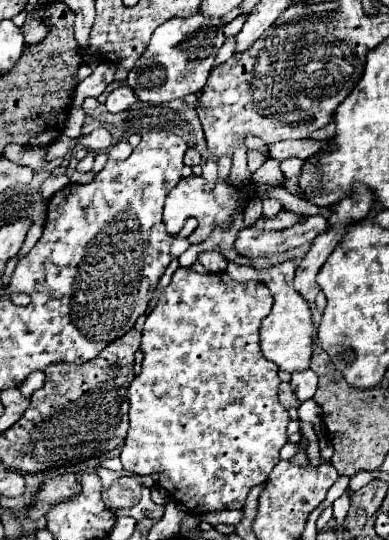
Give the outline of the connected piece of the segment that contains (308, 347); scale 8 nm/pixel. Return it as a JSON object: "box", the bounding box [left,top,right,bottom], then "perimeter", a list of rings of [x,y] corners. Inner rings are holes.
{"box":[226,259,314,373],"perimeter":[[[286,259],[286,261],[266,267],[266,269],[258,269],[252,265],[238,265],[238,263],[228,263],[228,267],[226,267],[226,273],[230,277],[234,277],[238,281],[260,281],[270,289],[270,293],[274,297],[274,305],[272,305],[270,315],[264,317],[260,323],[260,349],[266,359],[270,359],[272,363],[278,365],[278,369],[288,371],[288,373],[308,369],[310,355],[312,355],[312,339],[310,337],[314,331],[310,307],[298,295],[298,291],[292,287],[294,269],[296,269],[294,259]]]}

